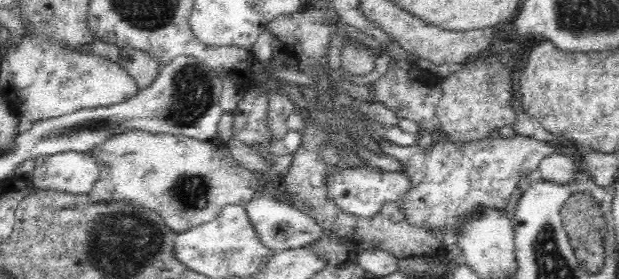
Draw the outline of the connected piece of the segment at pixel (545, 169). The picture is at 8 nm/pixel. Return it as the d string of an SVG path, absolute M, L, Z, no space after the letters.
M555 153L542 159L534 172L534 177L539 180L564 184L577 173L580 161L574 156L564 153Z

